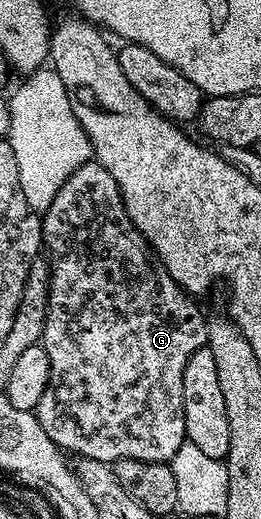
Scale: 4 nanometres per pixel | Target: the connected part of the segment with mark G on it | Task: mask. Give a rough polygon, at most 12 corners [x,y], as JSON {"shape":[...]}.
{"shape":[[101,164],[41,216],[68,453],[172,461],[206,347]]}

